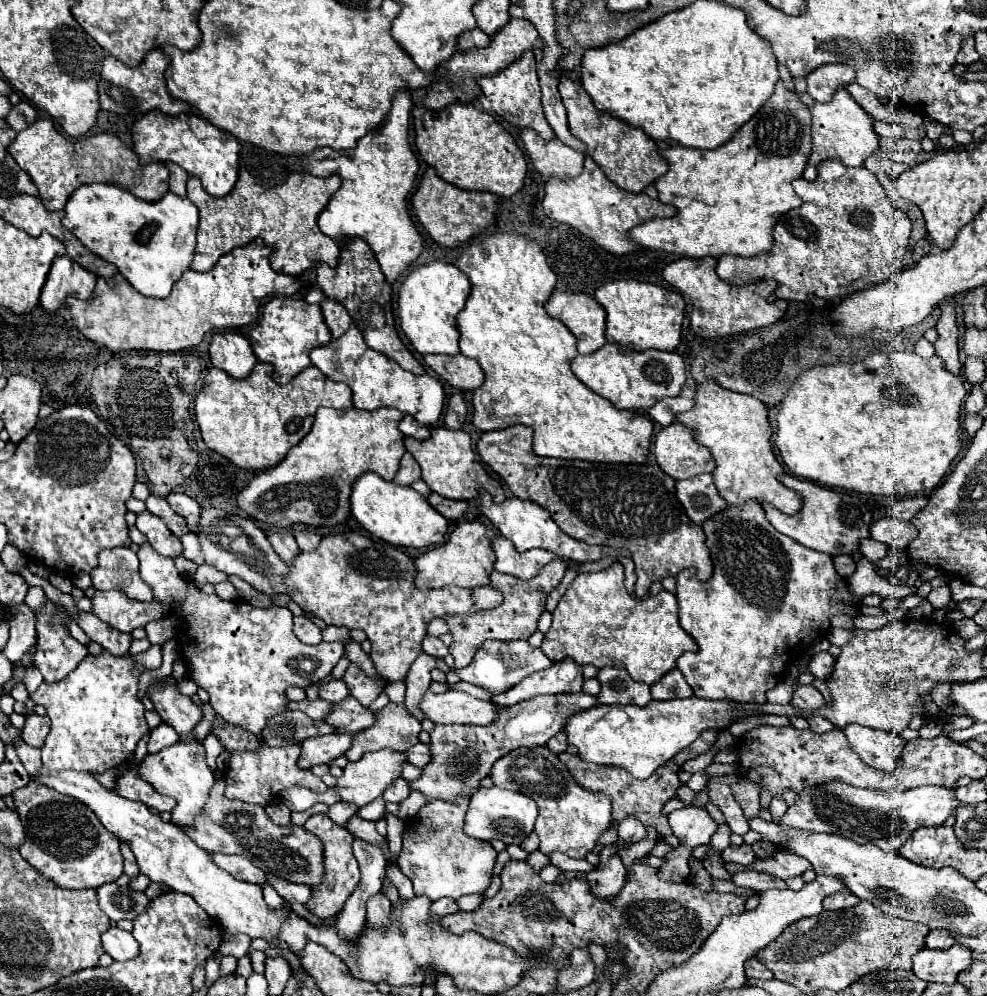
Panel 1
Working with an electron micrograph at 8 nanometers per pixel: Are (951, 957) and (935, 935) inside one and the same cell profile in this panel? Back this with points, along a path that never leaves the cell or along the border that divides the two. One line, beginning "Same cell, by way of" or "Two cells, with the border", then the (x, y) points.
Two cells, with the border (926, 947), (938, 950), (945, 950), (946, 948), (950, 948), (950, 946), (953, 946), (955, 942)

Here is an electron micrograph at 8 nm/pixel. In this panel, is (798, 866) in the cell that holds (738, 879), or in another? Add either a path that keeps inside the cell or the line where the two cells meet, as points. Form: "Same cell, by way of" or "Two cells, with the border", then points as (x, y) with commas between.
Two cells, with the border (731, 875), (745, 869), (752, 869), (757, 870), (758, 872), (770, 874), (770, 876), (775, 876), (776, 878), (785, 881)

